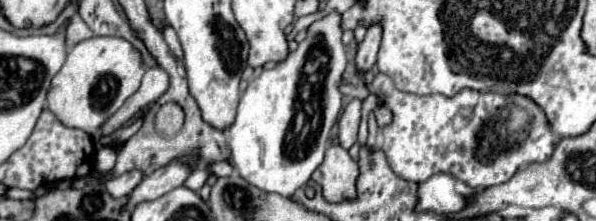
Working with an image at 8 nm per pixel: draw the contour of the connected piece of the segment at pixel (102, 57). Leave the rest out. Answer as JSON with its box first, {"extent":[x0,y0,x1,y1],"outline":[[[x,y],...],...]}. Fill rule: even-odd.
{"extent":[46,36,142,151],"outline":[[[92,36],[68,52],[62,70],[52,78],[46,104],[62,124],[88,132],[98,151],[103,147],[100,143],[102,124],[138,90],[142,76],[142,56],[130,42],[114,36]]]}

